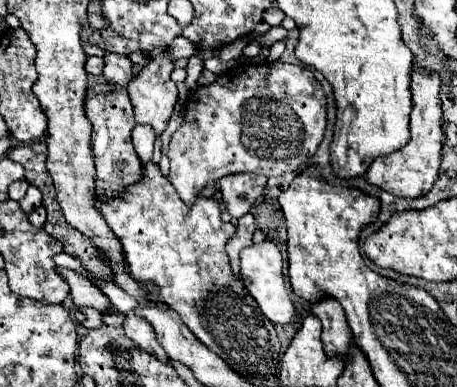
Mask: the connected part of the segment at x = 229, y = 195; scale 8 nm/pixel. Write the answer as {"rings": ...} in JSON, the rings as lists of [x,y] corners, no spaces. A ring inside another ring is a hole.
{"rings":[[[234,174],[218,180],[222,202],[226,204],[232,218],[248,214],[254,200],[262,194],[266,186],[266,176],[262,174]]]}

